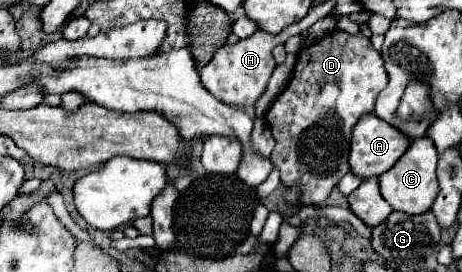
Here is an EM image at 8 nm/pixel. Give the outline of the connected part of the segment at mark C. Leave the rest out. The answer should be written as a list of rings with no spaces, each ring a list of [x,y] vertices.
[[[427,136],[413,140],[407,152],[399,158],[399,162],[391,170],[379,176],[383,198],[391,204],[393,210],[405,212],[409,216],[419,216],[431,210],[431,204],[435,196],[439,194],[439,182],[435,176],[435,168],[437,168],[437,150],[435,150],[433,140],[429,140]]]

